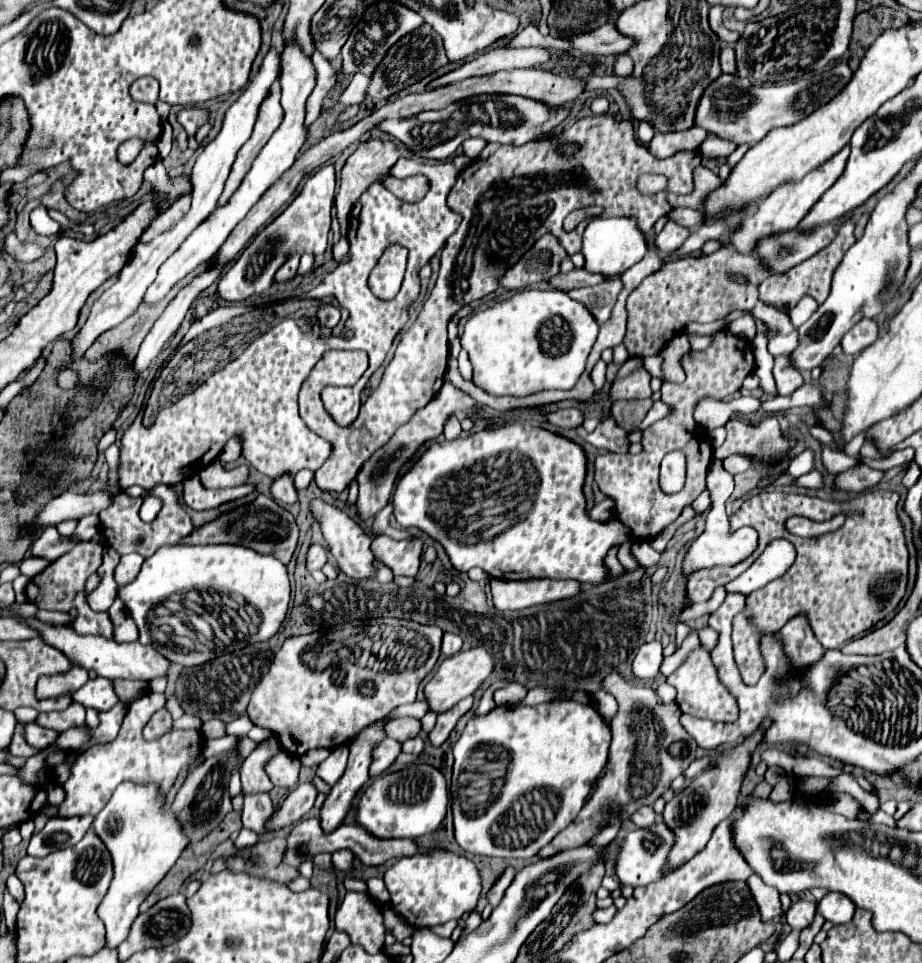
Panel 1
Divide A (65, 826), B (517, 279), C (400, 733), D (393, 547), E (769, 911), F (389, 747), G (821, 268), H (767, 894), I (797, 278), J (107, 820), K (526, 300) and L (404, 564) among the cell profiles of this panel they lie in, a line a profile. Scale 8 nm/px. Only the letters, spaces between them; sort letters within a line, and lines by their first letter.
A
B
C
D L
E H
F
G I
J
K

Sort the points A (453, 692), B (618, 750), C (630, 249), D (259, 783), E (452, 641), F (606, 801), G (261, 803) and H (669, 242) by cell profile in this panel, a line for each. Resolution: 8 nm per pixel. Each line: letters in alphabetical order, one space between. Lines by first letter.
A
B F
C
D
E
G
H

